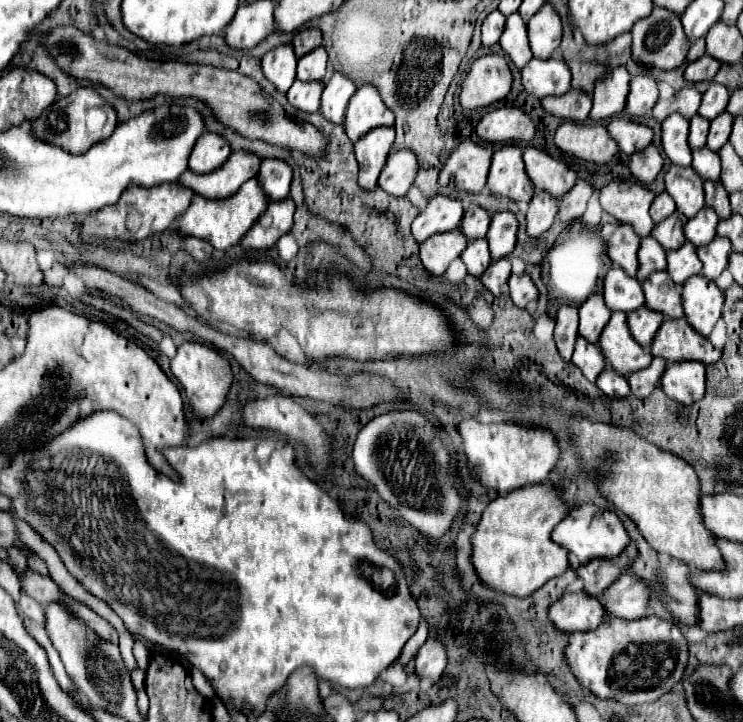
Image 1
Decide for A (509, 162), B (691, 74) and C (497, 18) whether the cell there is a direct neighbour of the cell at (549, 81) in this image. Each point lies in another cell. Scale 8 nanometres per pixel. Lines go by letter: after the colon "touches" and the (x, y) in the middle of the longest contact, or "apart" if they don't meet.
A: apart
B: apart
C: apart

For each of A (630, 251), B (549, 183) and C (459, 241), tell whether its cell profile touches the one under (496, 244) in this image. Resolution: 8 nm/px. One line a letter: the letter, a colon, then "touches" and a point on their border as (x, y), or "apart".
A: apart
B: apart
C: apart

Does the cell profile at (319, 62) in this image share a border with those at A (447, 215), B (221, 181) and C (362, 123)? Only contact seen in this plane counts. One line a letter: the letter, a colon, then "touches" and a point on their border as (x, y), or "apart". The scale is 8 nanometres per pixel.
A: apart
B: apart
C: apart

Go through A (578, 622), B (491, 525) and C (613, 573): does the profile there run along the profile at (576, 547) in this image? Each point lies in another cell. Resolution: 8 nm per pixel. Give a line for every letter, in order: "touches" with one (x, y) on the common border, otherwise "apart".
A: apart
B: touches (555, 540)
C: touches (604, 558)

